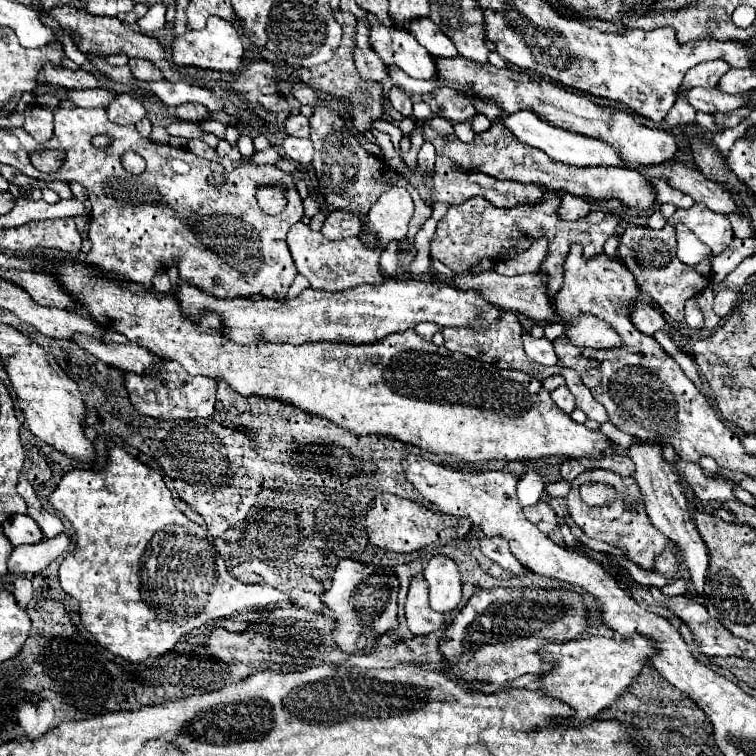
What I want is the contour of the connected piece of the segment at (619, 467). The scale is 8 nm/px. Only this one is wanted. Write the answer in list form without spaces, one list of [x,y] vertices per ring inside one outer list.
[[[615,455],[615,473],[619,473],[619,475],[633,475],[633,471],[635,471],[635,465],[631,463],[629,457]]]

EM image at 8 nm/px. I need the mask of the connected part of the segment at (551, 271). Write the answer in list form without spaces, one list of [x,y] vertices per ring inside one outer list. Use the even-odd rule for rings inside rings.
[[[549,193],[547,199],[539,205],[519,205],[515,209],[497,209],[483,197],[467,199],[461,205],[451,205],[447,215],[437,223],[437,231],[431,241],[431,257],[439,259],[455,273],[461,273],[477,265],[481,259],[491,259],[491,261],[513,259],[519,253],[527,251],[531,243],[537,241],[541,235],[547,235],[549,251],[541,265],[541,271],[547,271],[549,297],[553,303],[553,297],[561,287],[563,261],[571,245],[579,243],[583,247],[585,257],[599,255],[603,251],[603,243],[615,233],[619,223],[619,217],[615,219],[615,215],[603,211],[591,211],[583,219],[567,223],[557,217],[557,207],[559,207],[559,199],[555,193]]]

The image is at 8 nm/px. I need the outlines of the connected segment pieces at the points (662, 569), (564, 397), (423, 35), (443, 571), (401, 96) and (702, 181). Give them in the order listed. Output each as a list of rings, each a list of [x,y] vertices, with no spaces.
[[[665,549],[665,551],[657,557],[657,561],[655,561],[655,571],[661,573],[661,575],[665,575],[669,581],[673,581],[671,577],[673,577],[673,573],[675,573],[677,567],[679,567],[679,561],[675,559],[675,555],[673,555],[671,549]]]
[[[565,385],[557,387],[557,389],[555,389],[555,391],[551,391],[549,395],[551,395],[551,399],[555,401],[555,405],[557,405],[561,411],[571,413],[571,411],[575,409],[575,399],[573,399],[571,391],[567,391],[567,387],[565,387]]]
[[[415,19],[411,23],[413,37],[435,57],[455,57],[457,49],[447,35],[431,19]]]
[[[435,555],[423,571],[429,585],[429,605],[439,613],[449,613],[461,603],[461,579],[457,563],[445,555]]]
[[[393,87],[391,93],[389,93],[389,99],[391,99],[391,105],[393,105],[403,117],[415,119],[415,115],[413,115],[413,103],[411,103],[411,99],[409,99],[407,93],[403,93],[399,87]]]
[[[673,159],[671,163],[661,163],[661,167],[639,167],[639,171],[645,177],[657,177],[667,181],[669,187],[693,197],[693,201],[707,205],[715,213],[729,215],[733,211],[739,211],[727,189],[711,179],[705,179],[699,171],[687,167],[677,159]]]

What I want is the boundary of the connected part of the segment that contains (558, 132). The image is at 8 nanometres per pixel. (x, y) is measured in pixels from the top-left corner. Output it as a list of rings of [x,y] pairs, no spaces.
[[[471,99],[471,103],[475,105],[475,109],[483,115],[487,115],[491,121],[503,121],[507,127],[511,127],[511,133],[521,139],[525,145],[531,145],[535,149],[545,151],[551,159],[567,163],[567,165],[577,165],[577,167],[623,167],[623,159],[619,159],[619,153],[605,141],[601,139],[591,139],[587,135],[579,135],[573,131],[563,131],[559,127],[553,127],[549,123],[545,123],[543,119],[535,117],[533,111],[517,111],[517,113],[505,113],[503,109],[499,109],[495,103],[489,101],[481,101],[481,99]]]

